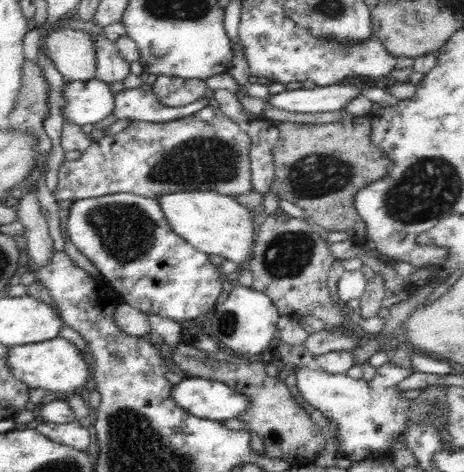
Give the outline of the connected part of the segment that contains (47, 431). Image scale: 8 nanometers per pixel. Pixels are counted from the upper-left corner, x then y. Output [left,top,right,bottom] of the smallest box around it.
[34,419,91,451]

